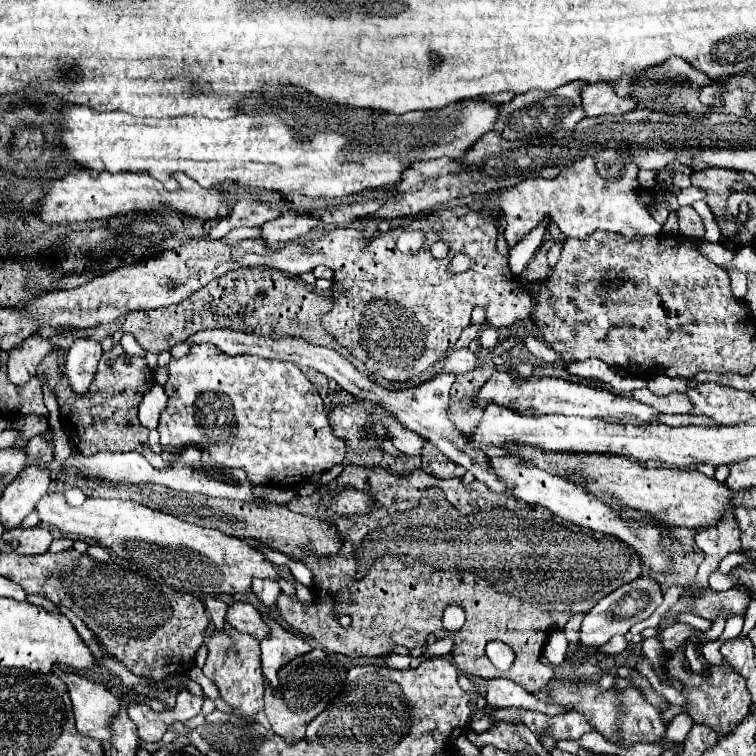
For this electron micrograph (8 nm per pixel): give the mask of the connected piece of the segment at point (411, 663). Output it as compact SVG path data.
M388 654L384 658L384 662L392 668L416 668L418 664L422 664L426 658L424 656L398 656L398 654Z

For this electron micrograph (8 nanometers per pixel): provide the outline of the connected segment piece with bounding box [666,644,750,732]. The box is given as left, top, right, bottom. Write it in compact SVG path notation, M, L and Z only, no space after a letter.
M684 644L682 648L668 658L666 670L670 676L678 678L684 684L684 698L690 704L690 716L694 718L696 724L706 724L710 728L716 728L716 732L730 732L730 726L736 726L738 722L744 720L746 714L750 714L750 694L746 690L746 680L734 672L728 664L722 666L712 666L710 676L702 674L692 674L690 670L682 668L682 658L684 658Z

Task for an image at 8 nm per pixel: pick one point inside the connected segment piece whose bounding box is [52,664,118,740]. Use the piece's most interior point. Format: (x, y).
(93, 705)

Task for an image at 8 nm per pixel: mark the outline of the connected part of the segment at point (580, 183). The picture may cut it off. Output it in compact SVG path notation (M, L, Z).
M586 156L570 166L566 166L556 178L546 180L546 178L528 178L522 180L518 186L514 188L502 188L500 190L500 200L502 200L502 210L506 214L506 230L504 230L504 238L508 242L508 246L518 244L534 226L538 226L538 222L550 214L552 222L558 224L558 228L562 230L562 234L566 238L586 238L590 236L594 230L610 230L610 232L618 232L624 234L628 238L636 236L636 234L648 234L648 236L656 236L662 226L652 218L652 214L648 212L648 206L644 206L638 200L638 184L636 184L636 174L638 168L634 164L630 164L624 174L622 180L602 180L596 172L594 166L594 158Z

